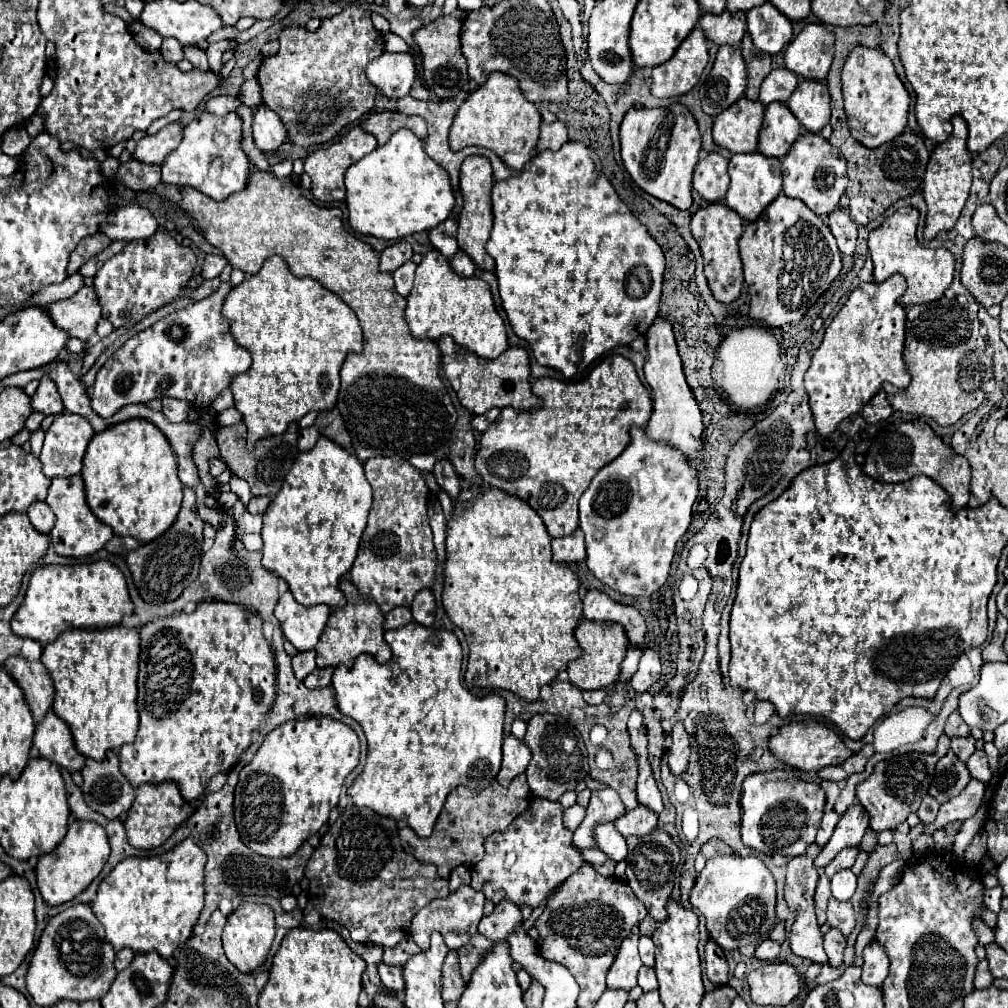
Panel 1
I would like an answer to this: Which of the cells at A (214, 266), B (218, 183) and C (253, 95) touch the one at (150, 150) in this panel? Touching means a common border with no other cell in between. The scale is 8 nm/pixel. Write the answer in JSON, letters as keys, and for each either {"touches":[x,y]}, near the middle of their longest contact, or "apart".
{"A":"apart","B":{"touches":[174,148]},"C":"apart"}

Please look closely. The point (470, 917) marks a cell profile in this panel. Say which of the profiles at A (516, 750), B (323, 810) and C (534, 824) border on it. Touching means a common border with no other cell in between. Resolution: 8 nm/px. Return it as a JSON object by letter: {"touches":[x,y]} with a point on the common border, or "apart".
{"A":"apart","B":"apart","C":{"touches":[478,890]}}

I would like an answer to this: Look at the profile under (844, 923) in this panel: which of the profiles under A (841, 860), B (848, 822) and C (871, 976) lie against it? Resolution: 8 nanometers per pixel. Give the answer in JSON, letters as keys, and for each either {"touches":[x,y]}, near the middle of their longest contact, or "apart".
{"A":"apart","B":"apart","C":"apart"}

